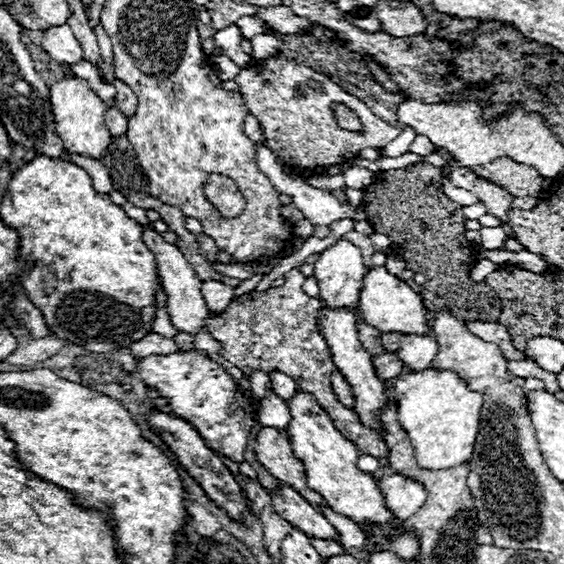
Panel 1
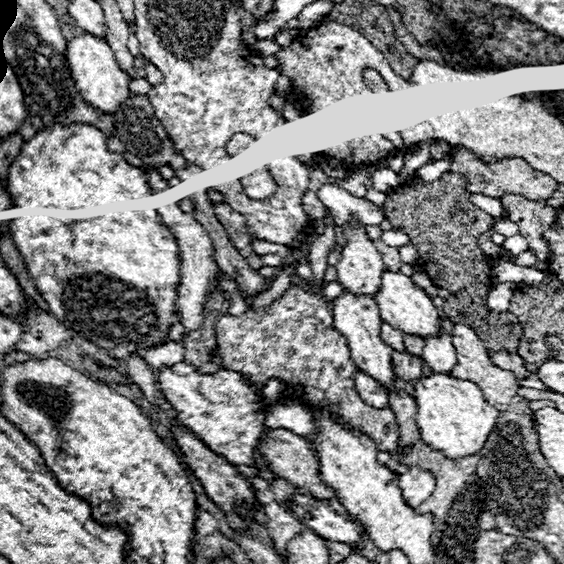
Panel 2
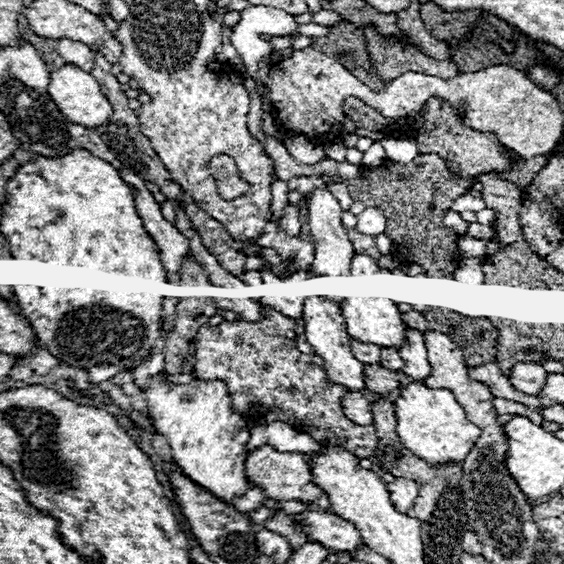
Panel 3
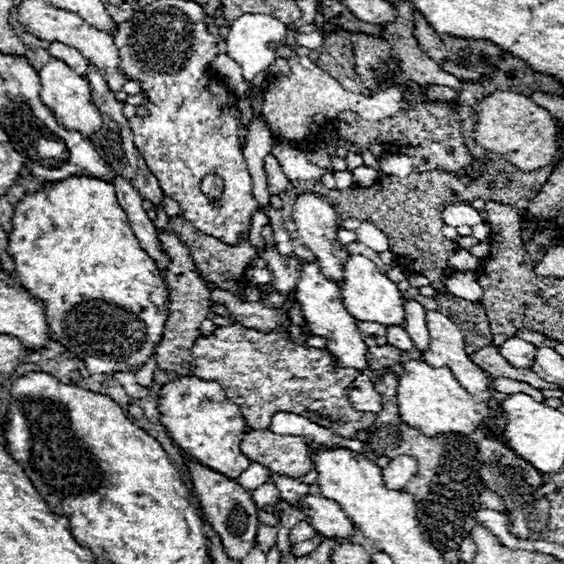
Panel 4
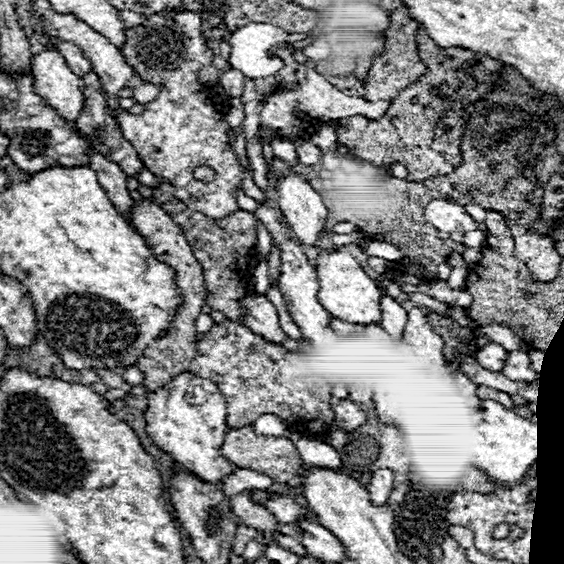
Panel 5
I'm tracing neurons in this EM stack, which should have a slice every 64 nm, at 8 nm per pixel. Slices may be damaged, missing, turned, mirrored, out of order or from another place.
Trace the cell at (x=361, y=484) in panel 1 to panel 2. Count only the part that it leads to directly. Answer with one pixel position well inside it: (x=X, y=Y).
(x=349, y=462)

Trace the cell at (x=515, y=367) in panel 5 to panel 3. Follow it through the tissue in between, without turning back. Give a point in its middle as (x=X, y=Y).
(x=557, y=390)

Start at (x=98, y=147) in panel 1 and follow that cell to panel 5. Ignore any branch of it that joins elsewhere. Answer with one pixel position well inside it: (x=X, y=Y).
(x=54, y=79)

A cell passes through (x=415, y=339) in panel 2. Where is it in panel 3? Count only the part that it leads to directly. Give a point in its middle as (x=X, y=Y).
(x=391, y=359)

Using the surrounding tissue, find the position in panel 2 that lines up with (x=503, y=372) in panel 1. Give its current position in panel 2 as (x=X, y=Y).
(x=518, y=395)

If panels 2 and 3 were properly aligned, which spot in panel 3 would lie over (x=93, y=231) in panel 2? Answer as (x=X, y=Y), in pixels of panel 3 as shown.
(x=87, y=236)

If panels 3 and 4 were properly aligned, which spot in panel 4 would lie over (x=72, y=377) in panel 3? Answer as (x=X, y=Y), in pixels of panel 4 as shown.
(x=76, y=361)

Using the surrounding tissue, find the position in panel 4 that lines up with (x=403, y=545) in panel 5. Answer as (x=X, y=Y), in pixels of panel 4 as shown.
(x=427, y=526)

